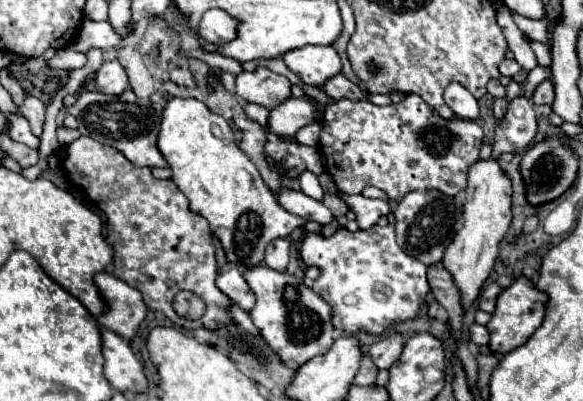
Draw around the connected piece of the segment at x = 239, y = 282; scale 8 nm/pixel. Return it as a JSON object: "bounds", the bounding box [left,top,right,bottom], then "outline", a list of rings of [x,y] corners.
{"bounds":[217,269,255,311],"outline":[[[237,269],[225,271],[217,277],[217,287],[231,299],[231,303],[239,305],[243,311],[251,311],[255,305],[255,295],[251,293],[247,281]]]}

